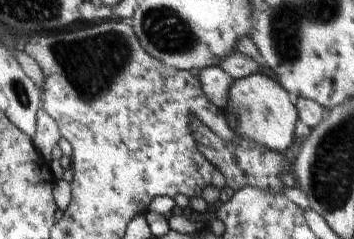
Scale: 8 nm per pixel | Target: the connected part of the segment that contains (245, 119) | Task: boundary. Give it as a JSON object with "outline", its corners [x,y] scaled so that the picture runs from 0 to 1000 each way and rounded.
{"outline":[[[740,297],[692,331],[661,335],[636,473],[641,473],[641,490],[669,498],[664,540],[669,565],[726,594],[774,636],[799,640],[836,573],[831,531],[833,515],[845,506],[845,485],[822,393]]]}

